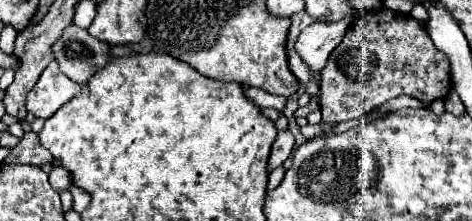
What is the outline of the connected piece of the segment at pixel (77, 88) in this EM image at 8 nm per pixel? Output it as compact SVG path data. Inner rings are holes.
M52 61L40 75L34 89L28 93L26 109L34 113L34 117L48 119L52 117L64 103L68 103L76 93L86 91L86 87L68 79L56 61Z

